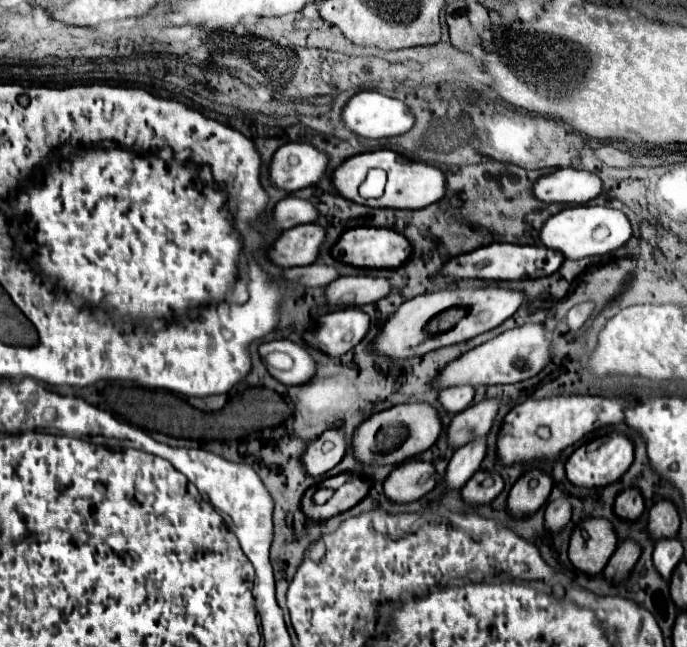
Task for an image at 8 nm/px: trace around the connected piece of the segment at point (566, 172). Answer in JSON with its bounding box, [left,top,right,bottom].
[532,169,602,203]

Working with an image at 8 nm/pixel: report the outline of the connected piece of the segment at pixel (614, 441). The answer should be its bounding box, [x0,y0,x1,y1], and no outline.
[566,433,634,487]

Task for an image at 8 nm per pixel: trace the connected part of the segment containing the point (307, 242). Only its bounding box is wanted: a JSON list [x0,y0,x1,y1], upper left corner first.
[268,223,324,267]

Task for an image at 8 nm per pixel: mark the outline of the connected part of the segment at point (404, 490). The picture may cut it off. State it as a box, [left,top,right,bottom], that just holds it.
[384,461,436,503]

